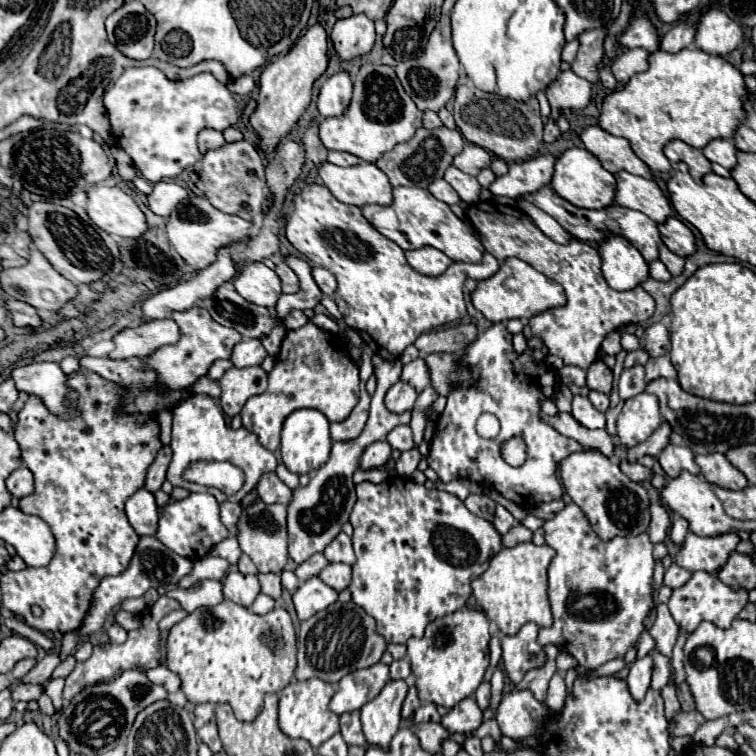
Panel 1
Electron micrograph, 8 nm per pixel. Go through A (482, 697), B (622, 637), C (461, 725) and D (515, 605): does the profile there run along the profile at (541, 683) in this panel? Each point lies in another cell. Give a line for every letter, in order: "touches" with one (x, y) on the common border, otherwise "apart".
A: apart
B: touches (552, 644)
C: apart
D: apart

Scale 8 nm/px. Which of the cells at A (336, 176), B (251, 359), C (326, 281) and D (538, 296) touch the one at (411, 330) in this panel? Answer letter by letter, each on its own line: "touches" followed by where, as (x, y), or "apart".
A: touches (338, 199)
B: apart
C: touches (331, 273)
D: touches (490, 275)

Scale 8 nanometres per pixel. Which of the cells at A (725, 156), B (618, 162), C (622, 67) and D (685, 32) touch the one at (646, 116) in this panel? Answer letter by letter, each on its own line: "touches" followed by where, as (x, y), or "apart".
A: touches (714, 139)
B: touches (629, 146)
C: touches (638, 71)
D: touches (676, 51)

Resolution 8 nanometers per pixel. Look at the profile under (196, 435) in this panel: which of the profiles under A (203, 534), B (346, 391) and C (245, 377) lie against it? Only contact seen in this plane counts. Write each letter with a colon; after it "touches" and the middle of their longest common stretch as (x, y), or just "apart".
A: touches (207, 493)
B: touches (258, 440)
C: touches (221, 408)

